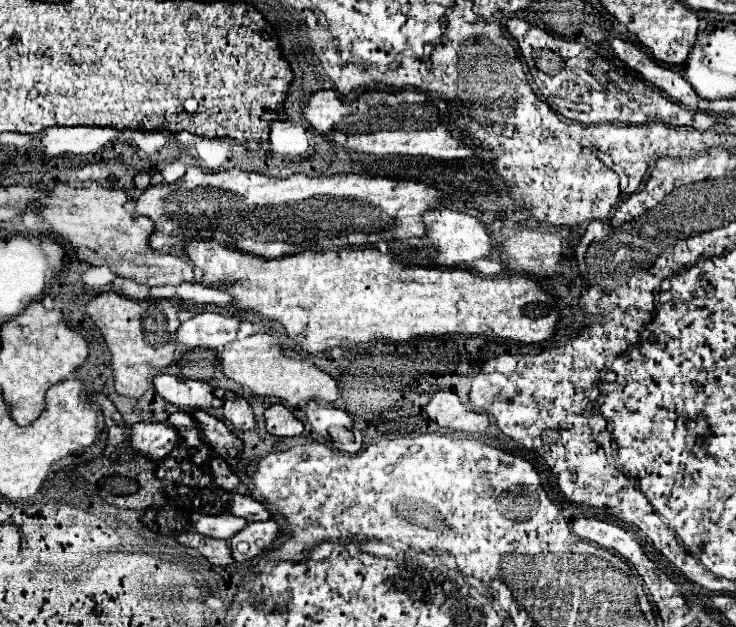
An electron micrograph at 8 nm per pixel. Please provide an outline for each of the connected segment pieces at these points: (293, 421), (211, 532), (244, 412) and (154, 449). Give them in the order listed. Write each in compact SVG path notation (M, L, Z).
M275 404L265 412L267 430L275 436L299 436L303 432L303 422L297 420L285 406Z
M223 512L223 516L201 516L195 520L195 528L187 532L197 532L197 534L207 534L211 538L233 538L239 530L247 526L245 518L233 516L231 512Z
M217 388L215 390L215 396L217 398L223 398L223 414L225 418L239 430L251 430L255 428L257 420L255 420L255 414L253 414L253 408L251 404L239 396L237 392L233 390L223 390L223 388Z
M139 422L131 428L131 446L139 450L143 456L161 460L181 442L181 436L173 426L167 424L147 424Z

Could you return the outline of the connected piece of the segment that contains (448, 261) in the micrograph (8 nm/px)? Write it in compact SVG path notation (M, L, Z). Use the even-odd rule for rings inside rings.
M439 208L425 214L425 224L427 224L427 236L433 240L433 246L439 250L437 256L433 258L435 264L441 266L471 264L473 260L487 258L493 252L493 244L485 230L485 224L471 214L459 214L449 208Z

